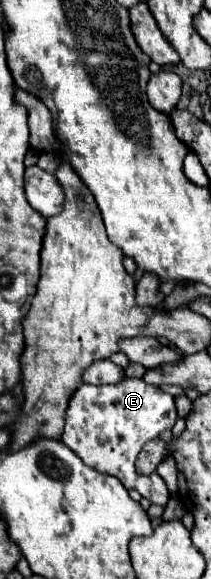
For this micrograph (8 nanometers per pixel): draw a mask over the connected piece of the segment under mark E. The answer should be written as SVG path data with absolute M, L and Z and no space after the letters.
M123 377L117 385L87 385L73 391L67 407L65 431L61 441L73 449L85 465L117 477L127 489L137 489L155 505L167 505L169 491L157 475L139 475L135 461L143 445L169 431L177 421L175 397L137 377Z

